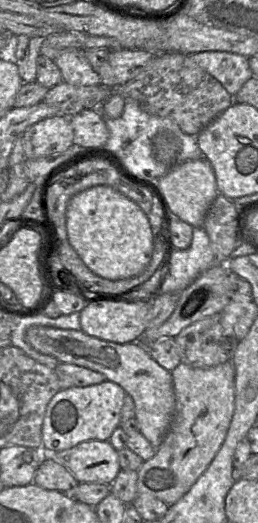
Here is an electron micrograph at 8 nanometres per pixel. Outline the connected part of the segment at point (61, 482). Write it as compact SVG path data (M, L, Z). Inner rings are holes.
M44 460L38 466L33 481L46 490L56 490L71 496L71 490L80 484L73 474L55 460Z

